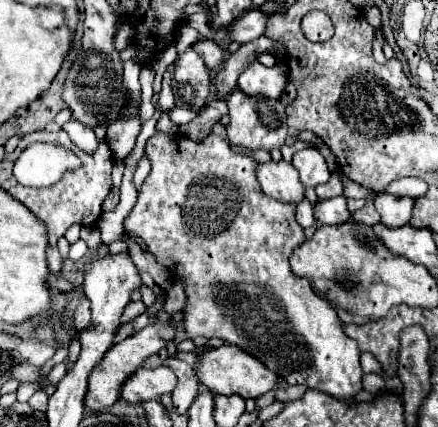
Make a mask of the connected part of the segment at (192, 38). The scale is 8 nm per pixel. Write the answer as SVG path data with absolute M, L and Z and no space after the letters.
M187 23L185 25L181 25L179 29L177 29L177 51L181 53L183 49L187 49L187 47L191 47L195 41L199 39L199 33L193 29L193 27L189 27Z

